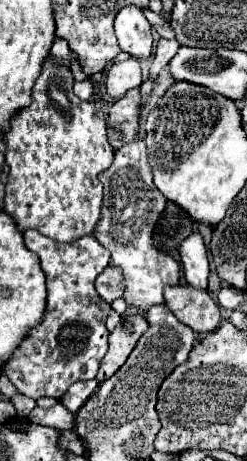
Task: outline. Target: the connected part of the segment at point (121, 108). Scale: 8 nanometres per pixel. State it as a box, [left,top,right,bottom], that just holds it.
[107,88,141,150]

